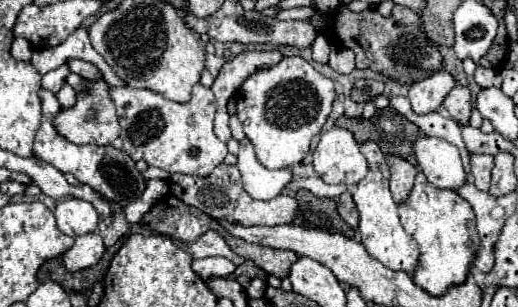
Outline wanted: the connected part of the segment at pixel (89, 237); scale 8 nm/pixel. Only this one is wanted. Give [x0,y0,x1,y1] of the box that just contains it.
[62,233,104,271]

